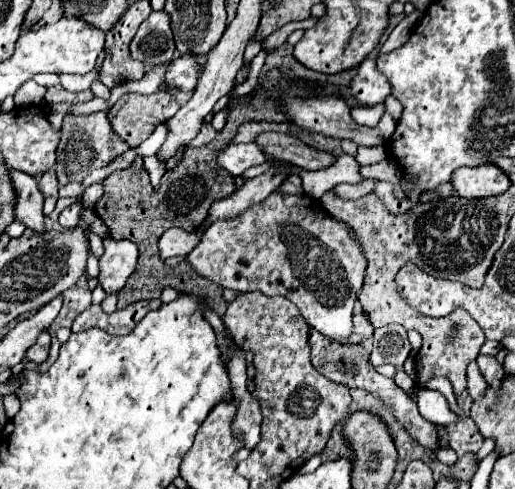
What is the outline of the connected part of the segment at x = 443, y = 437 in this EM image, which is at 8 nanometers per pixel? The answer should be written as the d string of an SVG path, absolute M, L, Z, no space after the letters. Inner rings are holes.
M442 425L438 427L438 433L440 433L440 451L436 453L436 459L442 461L444 465L452 467L452 465L458 461L458 457L456 457L456 453L450 449L450 445L448 445L448 435L446 435L446 429L444 429Z

